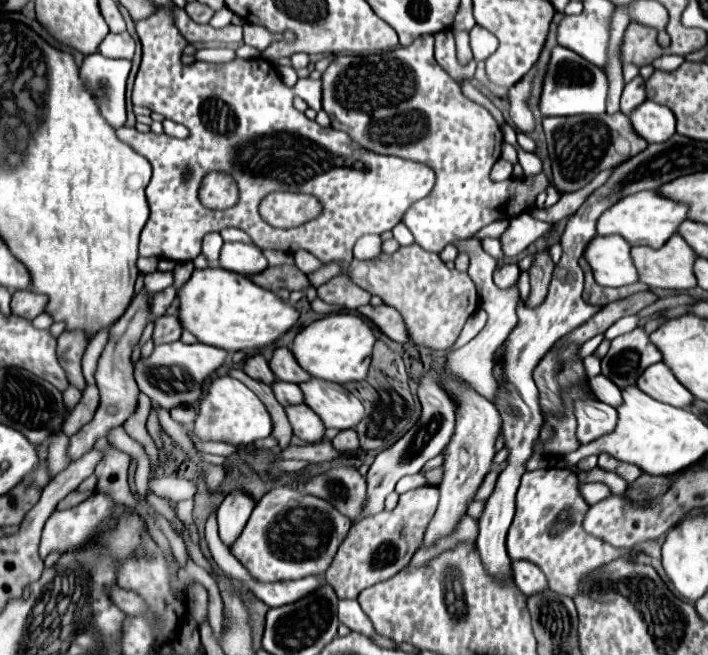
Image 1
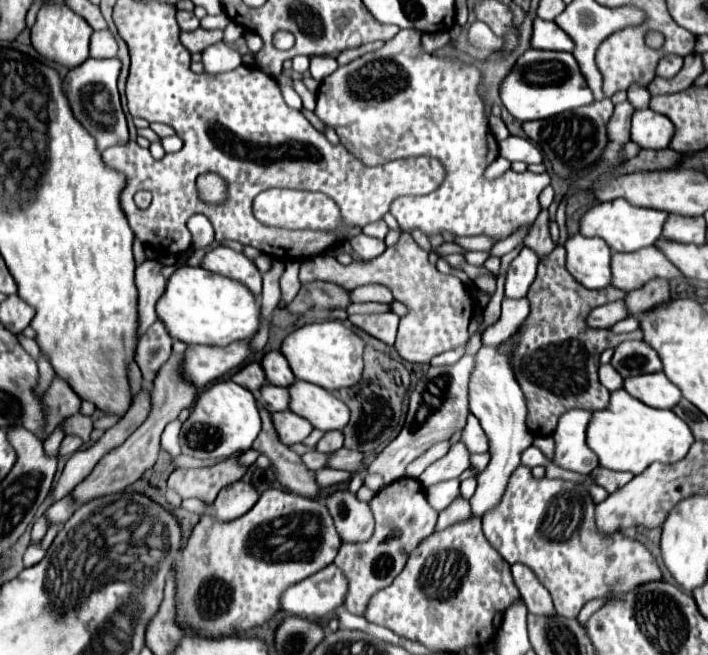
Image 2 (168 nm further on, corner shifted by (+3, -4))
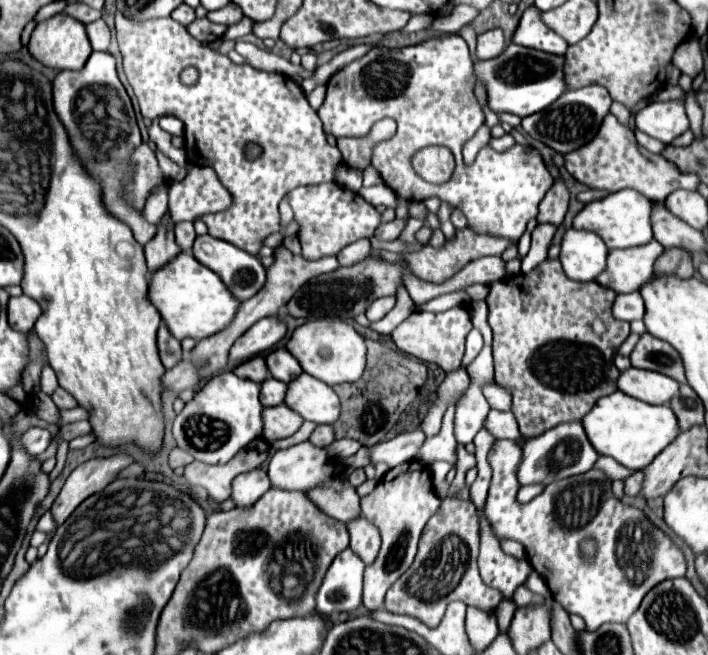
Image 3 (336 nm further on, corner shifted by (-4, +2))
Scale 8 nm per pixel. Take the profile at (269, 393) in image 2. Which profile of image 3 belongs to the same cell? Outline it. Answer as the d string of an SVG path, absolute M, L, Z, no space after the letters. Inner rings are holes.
M268 378L262 382L262 392L260 392L260 402L264 406L278 406L284 402L286 396L286 384L276 380L276 378Z

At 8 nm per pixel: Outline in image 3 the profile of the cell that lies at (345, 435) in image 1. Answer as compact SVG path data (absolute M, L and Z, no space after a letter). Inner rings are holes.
M316 426L316 430L310 434L310 442L314 446L320 446L320 448L332 444L334 442L334 430L332 430L332 426Z

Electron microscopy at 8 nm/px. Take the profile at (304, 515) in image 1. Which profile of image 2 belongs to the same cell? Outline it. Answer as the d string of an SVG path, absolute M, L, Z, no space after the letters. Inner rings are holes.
M269 488L257 504L233 522L219 522L213 516L201 516L199 524L181 552L177 562L177 622L197 630L199 636L219 638L233 630L247 630L267 622L279 610L281 594L295 582L329 566L337 556L341 538L333 526L333 518L325 504L303 498L289 490Z

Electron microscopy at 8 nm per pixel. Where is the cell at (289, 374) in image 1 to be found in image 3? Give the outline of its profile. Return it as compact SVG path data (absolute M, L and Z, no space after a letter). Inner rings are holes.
M286 348L272 350L266 356L266 366L268 366L272 378L276 378L280 382L286 382L286 384L302 374L302 368L300 368L298 360Z

